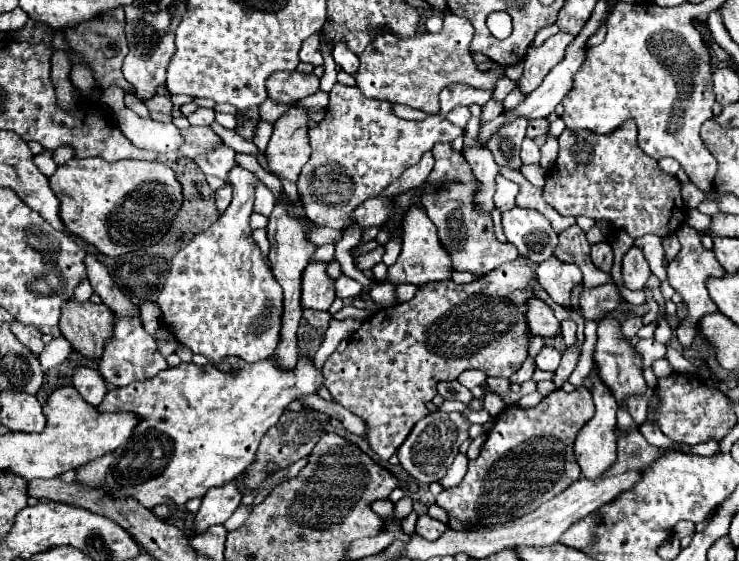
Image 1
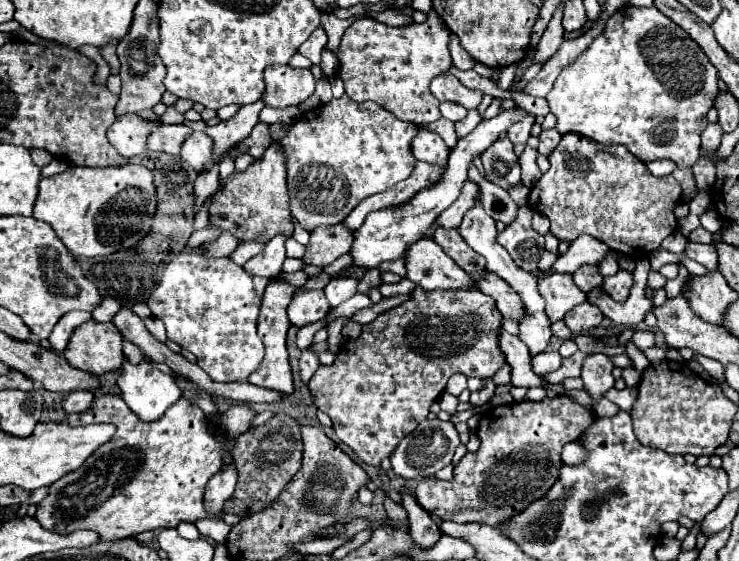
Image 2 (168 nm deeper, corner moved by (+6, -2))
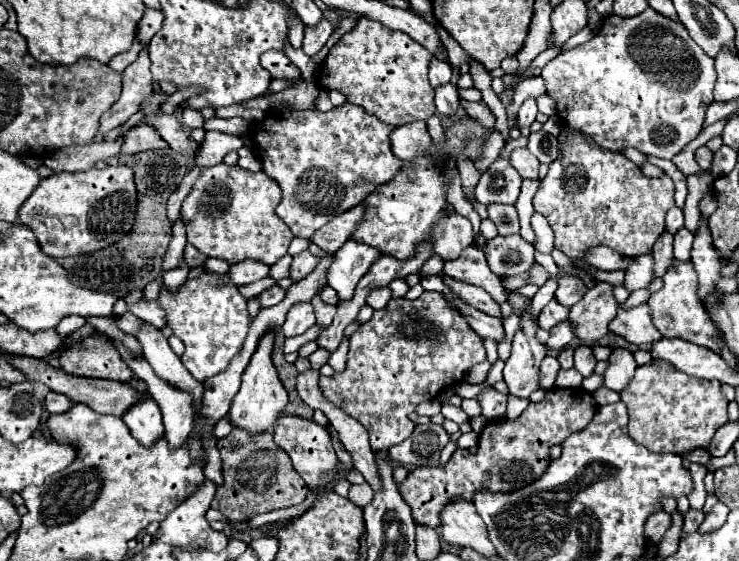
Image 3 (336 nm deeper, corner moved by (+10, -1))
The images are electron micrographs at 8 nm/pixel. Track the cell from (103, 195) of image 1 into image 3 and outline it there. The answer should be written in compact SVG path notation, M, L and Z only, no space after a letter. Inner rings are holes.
M107 166L103 170L91 168L87 172L59 172L49 178L43 178L35 192L29 196L29 200L25 200L25 204L21 206L19 222L27 228L33 228L35 238L47 256L63 258L95 252L121 240L133 226L135 208L137 188L133 182L133 170L129 166Z

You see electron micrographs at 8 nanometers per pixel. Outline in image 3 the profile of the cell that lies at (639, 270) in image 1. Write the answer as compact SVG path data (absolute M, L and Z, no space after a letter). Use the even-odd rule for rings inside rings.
M599 282L571 308L569 320L573 320L573 334L581 342L597 342L607 334L607 326L615 314L617 300L613 296L613 286Z

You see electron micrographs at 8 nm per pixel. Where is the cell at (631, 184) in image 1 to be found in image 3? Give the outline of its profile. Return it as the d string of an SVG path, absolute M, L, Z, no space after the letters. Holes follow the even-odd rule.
M563 128L559 156L539 182L533 206L549 220L555 232L555 248L569 258L583 260L593 246L607 246L633 258L645 252L651 254L655 240L665 230L665 214L675 206L673 194L675 186L667 174L647 178L623 154L597 148L583 132Z

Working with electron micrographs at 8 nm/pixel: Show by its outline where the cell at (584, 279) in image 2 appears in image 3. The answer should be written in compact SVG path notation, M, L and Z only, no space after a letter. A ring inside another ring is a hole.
M561 276L559 288L555 292L555 300L559 304L565 304L567 308L571 308L573 304L577 304L583 298L585 292L587 292L587 288L585 288L583 280L579 280L575 276Z

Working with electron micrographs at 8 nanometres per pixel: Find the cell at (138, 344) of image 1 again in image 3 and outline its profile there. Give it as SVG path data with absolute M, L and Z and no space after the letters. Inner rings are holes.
M145 396L139 404L135 404L125 416L125 424L129 426L131 434L137 438L139 444L155 444L159 436L163 436L163 420L161 420L161 410L157 408L157 402Z

